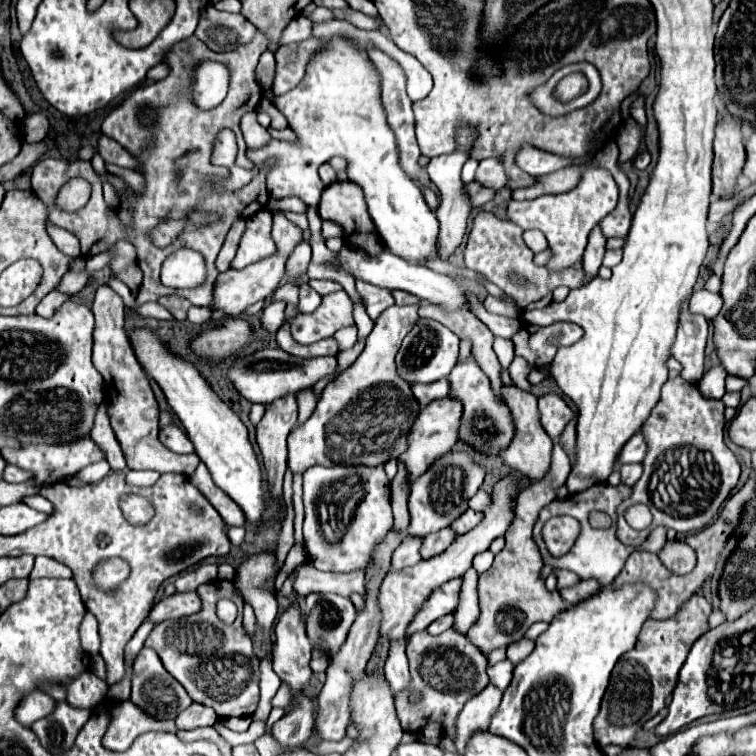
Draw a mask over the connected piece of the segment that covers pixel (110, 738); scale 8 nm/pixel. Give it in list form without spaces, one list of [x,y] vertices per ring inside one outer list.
[[[130,700],[116,702],[112,710],[112,726],[108,726],[102,744],[110,750],[128,750],[142,732],[148,731],[176,733],[177,728],[174,720],[146,716],[146,712]]]

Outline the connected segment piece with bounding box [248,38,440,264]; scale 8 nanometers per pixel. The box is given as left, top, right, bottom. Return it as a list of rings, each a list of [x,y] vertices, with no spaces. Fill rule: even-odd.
[[[334,38],[328,42],[328,48],[314,54],[304,80],[290,92],[276,96],[274,106],[286,116],[290,128],[296,132],[298,142],[280,142],[274,140],[272,144],[250,152],[248,158],[256,164],[256,170],[264,170],[266,160],[274,160],[272,166],[266,168],[266,186],[270,197],[282,199],[290,196],[302,198],[308,206],[312,206],[312,190],[318,192],[318,168],[322,162],[328,162],[332,156],[344,156],[348,154],[350,160],[358,160],[358,186],[362,186],[368,202],[368,212],[376,224],[376,230],[380,238],[384,240],[386,248],[412,262],[412,264],[424,264],[430,258],[438,256],[438,218],[436,214],[428,208],[422,190],[418,188],[416,182],[412,182],[400,168],[398,164],[398,154],[396,154],[396,140],[394,134],[386,122],[386,112],[380,102],[380,78],[376,74],[376,68],[368,60],[364,52],[360,52],[352,42]]]

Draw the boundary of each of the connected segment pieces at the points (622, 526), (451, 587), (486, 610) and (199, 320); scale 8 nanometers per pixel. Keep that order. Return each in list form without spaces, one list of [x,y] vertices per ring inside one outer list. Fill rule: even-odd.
[[[680,376],[670,378],[662,386],[662,398],[654,406],[652,414],[648,416],[648,422],[642,426],[642,434],[648,442],[648,454],[642,462],[644,474],[642,478],[632,486],[632,496],[624,500],[618,506],[618,538],[628,546],[640,546],[648,538],[646,530],[632,530],[628,522],[624,520],[624,510],[634,504],[646,504],[654,516],[654,522],[650,528],[674,528],[676,532],[694,532],[714,522],[718,516],[718,510],[726,496],[732,492],[732,488],[738,484],[740,478],[740,464],[736,456],[730,452],[730,448],[724,444],[724,404],[722,400],[706,400],[698,392],[696,384],[684,382]]]
[[[454,578],[448,580],[444,586],[436,588],[428,602],[424,602],[420,614],[416,614],[416,618],[412,620],[412,626],[408,628],[408,634],[414,634],[418,630],[426,630],[434,620],[452,614],[458,608],[458,600],[460,600],[460,590],[462,590],[462,578]]]
[[[560,442],[554,444],[552,452],[552,482],[540,482],[540,486],[530,486],[524,492],[520,492],[516,500],[514,520],[506,532],[506,546],[504,550],[494,558],[492,568],[488,568],[480,580],[478,580],[478,594],[480,594],[480,618],[472,624],[468,630],[468,640],[482,652],[490,654],[496,648],[508,648],[510,644],[524,638],[526,630],[534,622],[552,622],[554,616],[568,610],[568,602],[560,596],[558,590],[548,592],[542,578],[542,554],[532,540],[532,528],[538,520],[538,514],[544,506],[548,506],[552,498],[552,486],[556,482],[566,482],[566,476],[570,472],[570,458]]]
[[[192,306],[188,310],[188,320],[192,324],[206,324],[210,322],[210,316],[212,316],[212,308],[200,308],[200,306]]]

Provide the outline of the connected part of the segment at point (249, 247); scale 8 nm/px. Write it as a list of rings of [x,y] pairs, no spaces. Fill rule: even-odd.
[[[262,210],[246,222],[246,232],[240,240],[232,268],[240,270],[248,264],[254,264],[260,258],[266,258],[268,254],[272,254],[272,250],[276,250],[272,240],[272,212]]]

